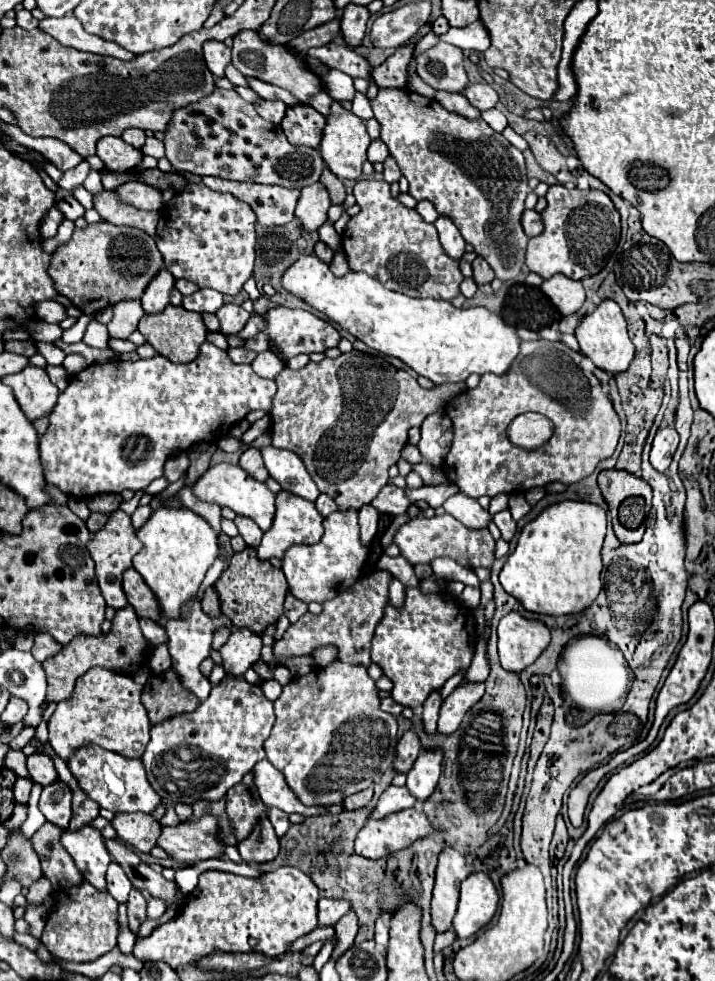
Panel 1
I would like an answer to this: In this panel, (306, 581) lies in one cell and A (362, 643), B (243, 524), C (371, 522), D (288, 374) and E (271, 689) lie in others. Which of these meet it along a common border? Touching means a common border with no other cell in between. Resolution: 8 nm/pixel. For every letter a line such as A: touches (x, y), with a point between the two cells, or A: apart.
A: touches (341, 590)
B: apart
C: touches (359, 531)
D: touches (347, 508)
E: apart

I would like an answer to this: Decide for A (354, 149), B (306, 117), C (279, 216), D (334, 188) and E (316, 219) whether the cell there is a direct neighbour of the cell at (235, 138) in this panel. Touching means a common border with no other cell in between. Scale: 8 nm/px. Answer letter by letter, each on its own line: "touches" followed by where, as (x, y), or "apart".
A: touches (322, 157)
B: touches (295, 144)
C: touches (251, 181)
D: touches (321, 173)
E: touches (309, 184)

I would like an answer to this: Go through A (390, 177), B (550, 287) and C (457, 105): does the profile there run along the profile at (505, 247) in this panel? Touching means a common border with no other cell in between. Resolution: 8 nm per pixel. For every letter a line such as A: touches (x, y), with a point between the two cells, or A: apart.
A: touches (397, 165)
B: apart
C: touches (454, 111)

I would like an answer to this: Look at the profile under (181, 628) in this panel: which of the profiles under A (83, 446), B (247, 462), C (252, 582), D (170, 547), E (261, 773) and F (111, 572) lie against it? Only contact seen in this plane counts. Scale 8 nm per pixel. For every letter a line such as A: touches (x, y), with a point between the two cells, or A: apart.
A: apart
B: apart
C: touches (228, 618)
D: touches (182, 610)
E: apart
F: apart

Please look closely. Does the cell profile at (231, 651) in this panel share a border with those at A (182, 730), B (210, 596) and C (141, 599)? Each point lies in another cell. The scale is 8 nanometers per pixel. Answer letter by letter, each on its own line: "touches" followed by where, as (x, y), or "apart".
A: touches (233, 674)
B: apart
C: apart

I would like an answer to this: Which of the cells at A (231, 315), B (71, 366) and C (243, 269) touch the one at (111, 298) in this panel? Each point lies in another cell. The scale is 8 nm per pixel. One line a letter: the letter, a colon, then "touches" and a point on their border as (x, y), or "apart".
A: apart
B: apart
C: touches (159, 251)

